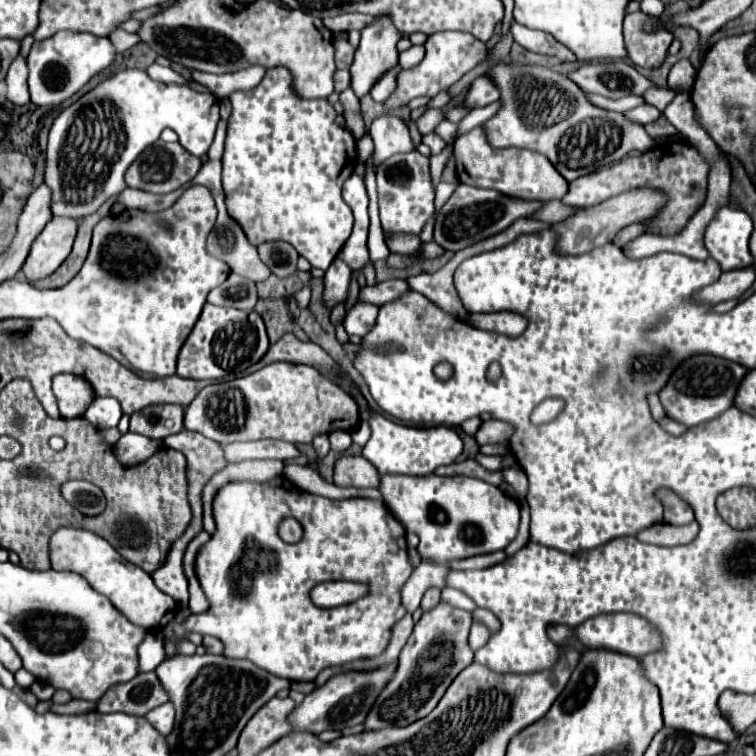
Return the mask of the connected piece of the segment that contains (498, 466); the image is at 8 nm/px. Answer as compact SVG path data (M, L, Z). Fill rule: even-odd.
M478 454L476 460L478 460L486 470L502 470L502 460L504 460L504 456L484 456L484 454Z

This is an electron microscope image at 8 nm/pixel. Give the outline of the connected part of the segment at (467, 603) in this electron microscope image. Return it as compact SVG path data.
M444 588L442 590L442 602L448 602L448 604L452 604L456 608L462 608L462 610L468 610L468 612L476 610L474 600L470 596L466 596L464 592L456 590L456 588Z

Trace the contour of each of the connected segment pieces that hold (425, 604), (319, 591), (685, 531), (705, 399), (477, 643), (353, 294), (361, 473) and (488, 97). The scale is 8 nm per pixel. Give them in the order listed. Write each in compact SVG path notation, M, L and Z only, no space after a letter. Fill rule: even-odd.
M428 588L428 592L422 598L422 610L426 612L428 608L434 608L440 602L440 588Z
M322 582L312 588L310 598L320 608L336 608L350 604L366 594L366 584L358 582Z
M698 522L686 524L686 526L672 526L672 524L654 524L642 532L636 534L640 542L656 544L656 546L680 546L688 544L698 536Z
M694 354L676 366L676 370L672 372L670 380L660 390L658 396L660 396L660 402L666 410L666 414L672 420L676 420L688 428L698 426L702 422L708 422L708 420L720 416L724 410L728 410L732 406L734 394L746 372L748 370L742 364L730 362L726 358L718 358L712 354L700 354L700 356Z
M474 622L472 630L470 630L470 646L474 650L478 650L488 642L488 638L490 638L490 630L482 622Z
M353 272L352 279L350 282L350 292L348 292L348 298L344 303L346 312L356 303L359 295L359 285L357 282L358 272Z
M340 456L334 464L334 484L358 486L358 488L378 488L380 474L362 456Z
M478 76L470 84L470 90L466 92L466 98L462 100L462 106L468 108L468 110L482 108L482 106L488 106L488 104L496 102L498 96L500 96L498 88L490 82L490 78L488 76Z

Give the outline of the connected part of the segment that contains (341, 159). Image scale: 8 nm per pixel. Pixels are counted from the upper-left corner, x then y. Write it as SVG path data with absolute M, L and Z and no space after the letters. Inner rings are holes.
M286 68L266 70L266 76L262 78L262 82L256 88L238 90L238 92L230 94L230 102L232 102L232 114L230 114L230 120L228 120L226 150L224 150L224 156L222 156L222 166L224 166L224 170L222 170L222 186L224 186L224 192L226 192L226 208L228 208L230 218L234 218L242 226L242 230L244 230L244 234L246 234L246 238L248 238L248 242L252 246L260 246L262 242L284 240L284 242L292 244L298 250L298 254L304 256L314 268L328 270L328 266L332 264L332 260L336 258L336 254L340 252L344 242L348 240L348 236L352 232L352 222L354 222L352 210L348 208L348 204L340 196L342 184L352 176L352 172L356 168L356 140L354 140L354 136L346 128L340 128L340 126L334 124L336 112L326 100L298 98L292 92L292 76L290 76L290 72Z

